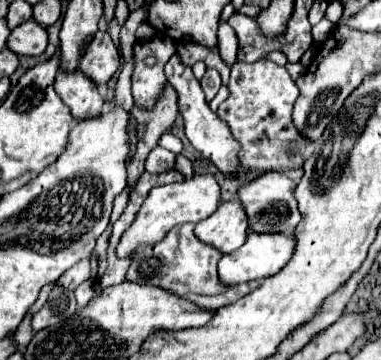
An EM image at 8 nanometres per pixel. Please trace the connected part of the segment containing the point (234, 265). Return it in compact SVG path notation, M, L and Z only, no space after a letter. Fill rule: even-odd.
M251 232L243 244L243 248L223 256L219 262L219 278L223 284L233 286L233 284L243 284L251 280L265 280L273 274L277 274L293 256L295 250L295 238L291 234L275 232L275 234L257 234Z

